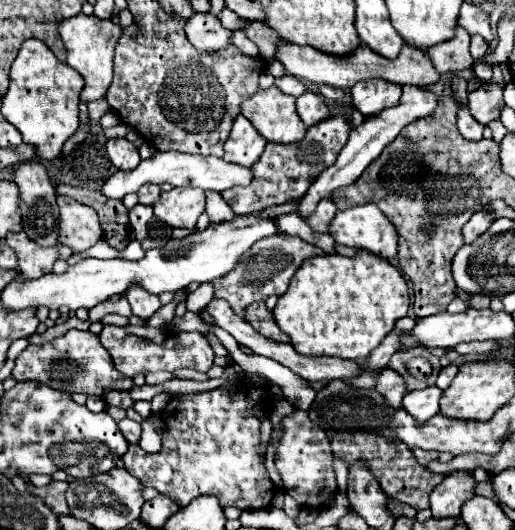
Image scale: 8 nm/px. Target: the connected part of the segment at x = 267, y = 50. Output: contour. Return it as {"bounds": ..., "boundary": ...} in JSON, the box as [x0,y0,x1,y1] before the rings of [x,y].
{"bounds":[244,21,282,57],"boundary":[[[248,21],[246,27],[244,27],[244,31],[258,45],[262,57],[272,57],[276,53],[276,43],[282,41],[282,37],[272,27],[268,27],[264,23]]]}

